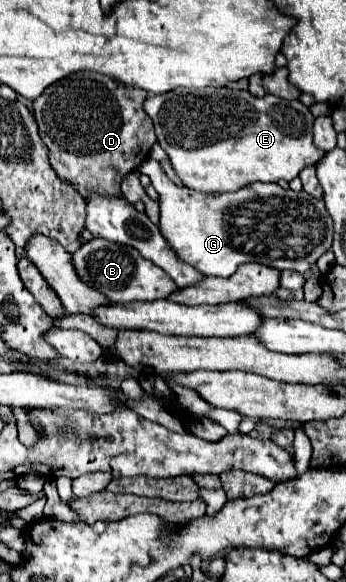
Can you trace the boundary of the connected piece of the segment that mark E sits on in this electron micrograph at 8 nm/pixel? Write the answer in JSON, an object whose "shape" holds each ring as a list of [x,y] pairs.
{"shape":[[[175,88],[161,96],[149,96],[145,100],[145,112],[151,116],[157,142],[167,152],[177,176],[187,188],[199,192],[233,192],[253,182],[291,182],[303,168],[319,164],[325,156],[325,152],[313,144],[313,114],[299,100],[285,102],[271,94],[255,98],[247,90],[229,88],[207,88],[207,94],[199,98],[185,88]]]}

